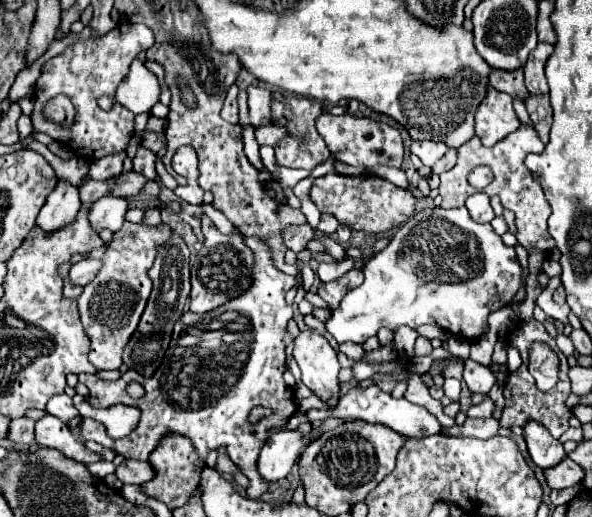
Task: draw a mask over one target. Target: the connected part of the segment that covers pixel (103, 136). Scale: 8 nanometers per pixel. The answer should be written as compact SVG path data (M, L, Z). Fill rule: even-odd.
M125 22L121 28L111 30L107 36L97 38L97 40L81 40L73 46L69 46L63 54L47 60L43 64L41 76L37 80L37 90L35 92L35 108L33 108L33 130L49 134L51 138L73 146L73 152L83 156L85 160L97 160L107 154L123 152L133 136L133 120L135 114L123 104L115 100L115 90L123 76L129 70L129 64L133 58L139 54L147 52L155 44L153 32L145 24L131 24ZM65 94L71 98L75 106L75 120L71 126L55 124L47 120L45 116L45 106L49 96L59 96ZM101 96L111 96L113 98L113 108L103 110L97 100Z

